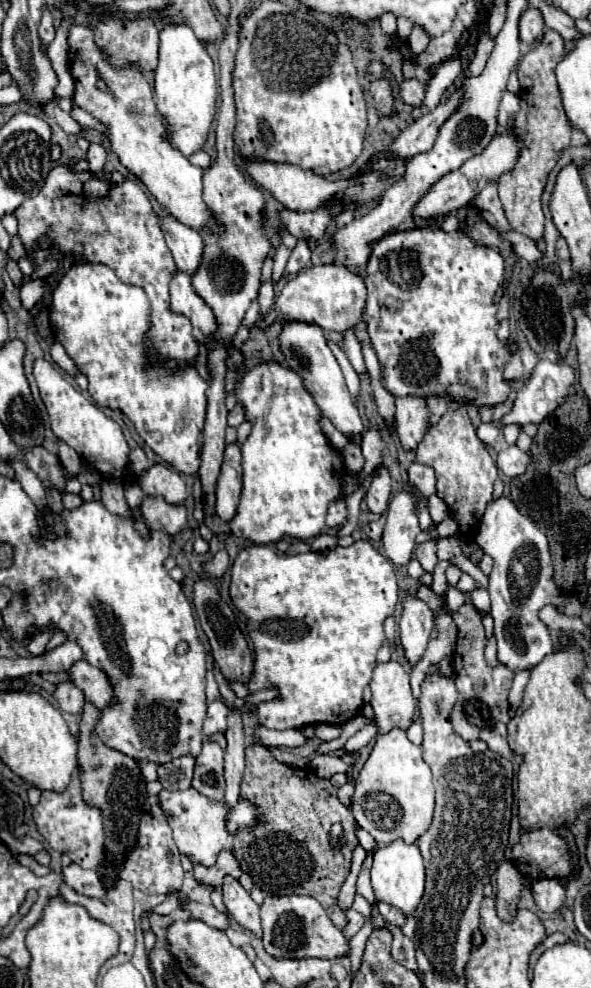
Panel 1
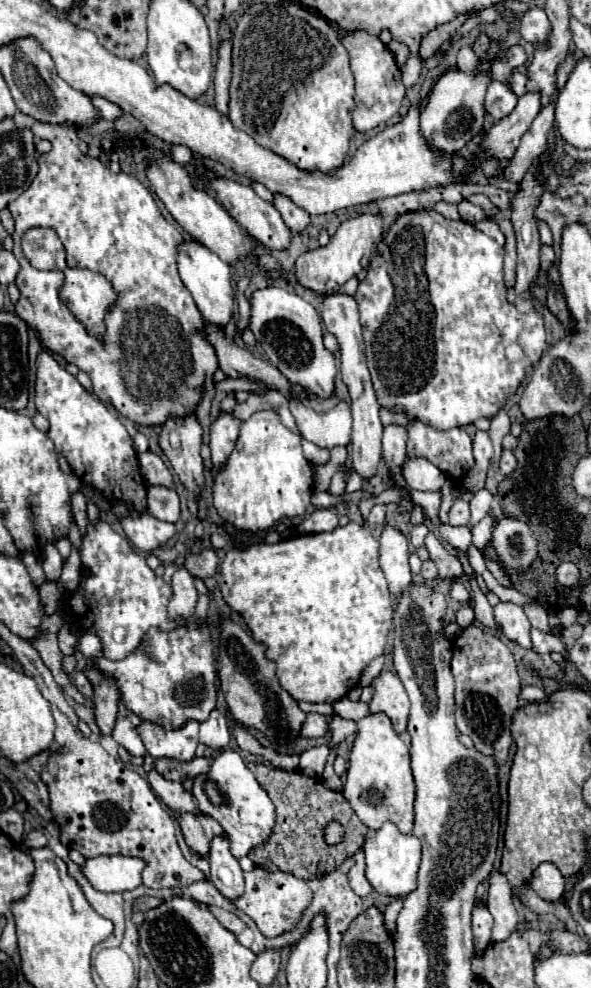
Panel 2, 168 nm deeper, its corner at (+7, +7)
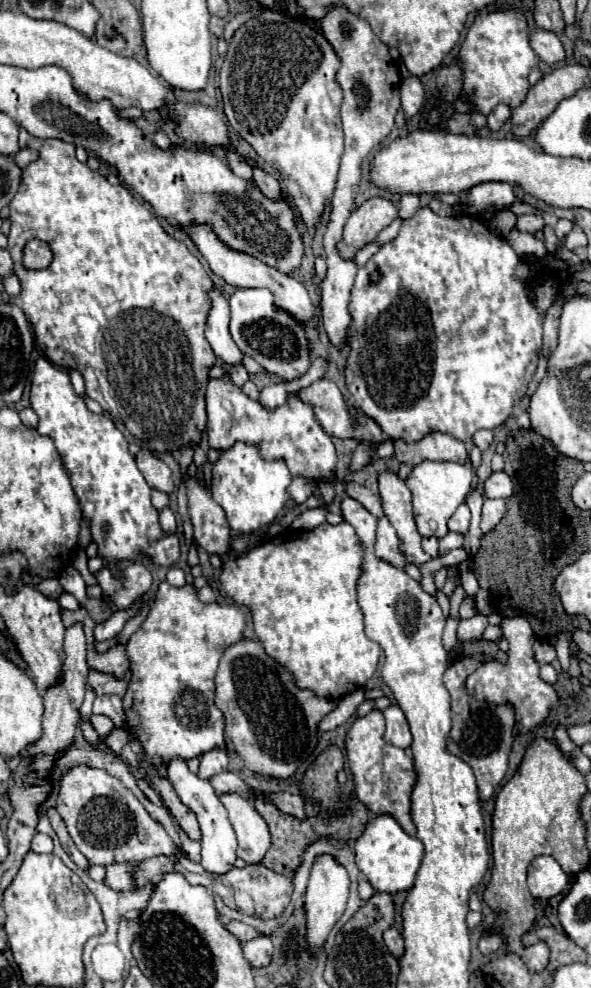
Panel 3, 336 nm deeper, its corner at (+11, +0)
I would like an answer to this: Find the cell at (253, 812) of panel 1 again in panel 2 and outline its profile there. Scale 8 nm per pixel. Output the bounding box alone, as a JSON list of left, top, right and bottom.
[192,748,274,860]

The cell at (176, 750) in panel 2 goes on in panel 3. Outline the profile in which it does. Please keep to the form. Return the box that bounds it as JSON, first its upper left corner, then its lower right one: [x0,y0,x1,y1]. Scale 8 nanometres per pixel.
[166,759,236,873]

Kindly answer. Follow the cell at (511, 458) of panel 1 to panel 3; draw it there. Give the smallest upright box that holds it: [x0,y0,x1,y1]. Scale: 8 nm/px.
[484,471,514,499]

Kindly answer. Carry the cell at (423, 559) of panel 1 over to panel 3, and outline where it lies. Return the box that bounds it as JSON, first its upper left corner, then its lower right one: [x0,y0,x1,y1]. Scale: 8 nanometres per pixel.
[378,471,432,567]

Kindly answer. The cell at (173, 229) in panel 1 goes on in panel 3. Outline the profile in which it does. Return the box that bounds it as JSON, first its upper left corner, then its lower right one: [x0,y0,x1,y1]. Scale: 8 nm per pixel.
[206,289,242,365]

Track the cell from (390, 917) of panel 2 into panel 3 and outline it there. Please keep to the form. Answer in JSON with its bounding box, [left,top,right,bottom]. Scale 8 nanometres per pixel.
[384,927,404,961]

